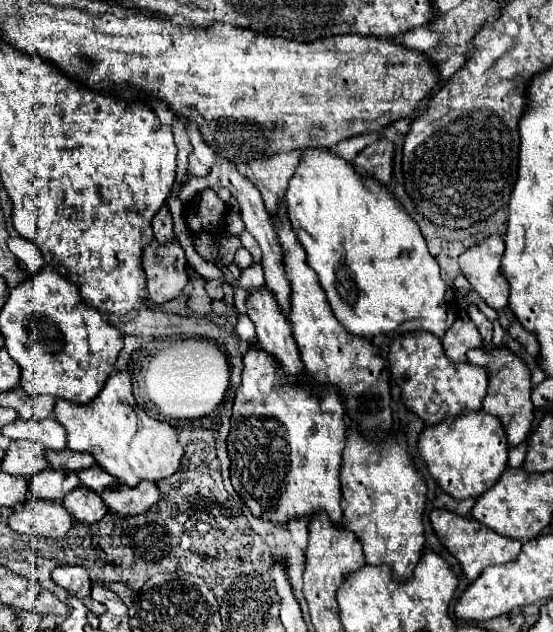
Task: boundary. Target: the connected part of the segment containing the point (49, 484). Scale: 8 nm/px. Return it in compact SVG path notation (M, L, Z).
M45 469L31 477L29 491L37 499L49 499L49 501L63 501L67 493L79 487L79 479L75 471L53 471Z

